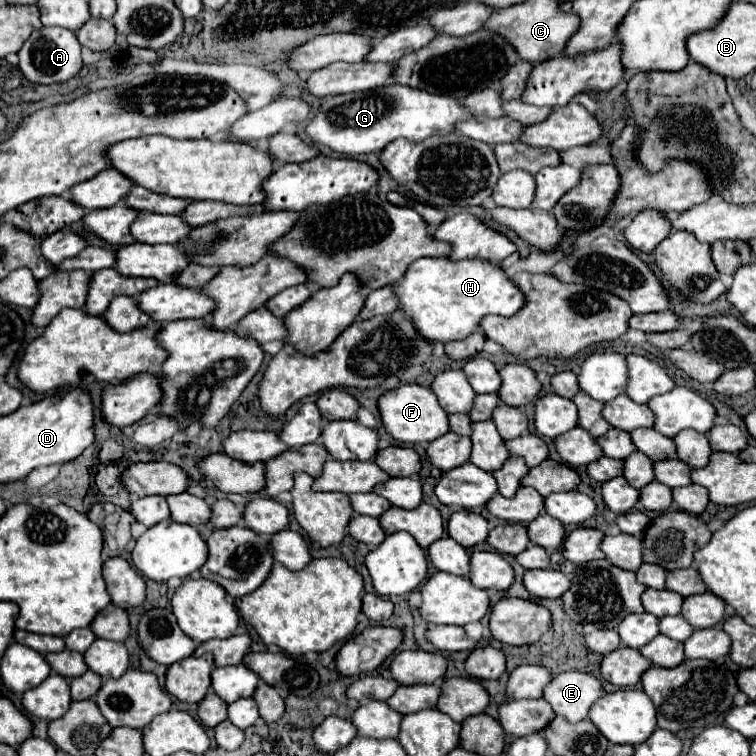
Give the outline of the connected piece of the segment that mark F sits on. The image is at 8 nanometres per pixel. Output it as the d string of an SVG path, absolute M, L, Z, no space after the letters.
M403 384L395 390L385 392L379 400L379 410L385 430L399 442L433 442L435 438L449 432L449 414L439 406L433 390L419 384Z

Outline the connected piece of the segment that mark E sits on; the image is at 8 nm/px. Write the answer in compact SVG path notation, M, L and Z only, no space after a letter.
M569 670L569 672L561 672L557 674L549 684L547 690L543 692L543 698L553 706L555 714L565 716L569 722L581 722L589 716L591 706L603 696L603 684L599 678L595 678L589 672L579 672L579 670Z

